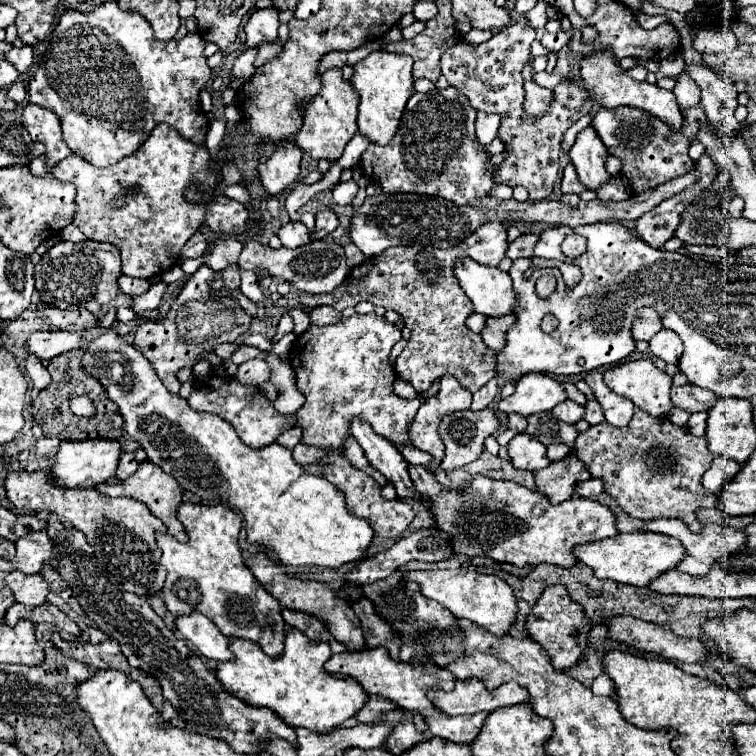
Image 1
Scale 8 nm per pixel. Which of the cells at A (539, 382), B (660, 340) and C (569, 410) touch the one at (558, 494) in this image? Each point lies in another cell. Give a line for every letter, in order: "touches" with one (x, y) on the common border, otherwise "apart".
A: apart
B: apart
C: apart

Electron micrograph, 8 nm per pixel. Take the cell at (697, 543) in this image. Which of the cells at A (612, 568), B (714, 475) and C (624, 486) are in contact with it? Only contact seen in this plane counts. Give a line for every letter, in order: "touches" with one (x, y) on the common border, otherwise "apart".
A: touches (672, 537)
B: apart
C: touches (678, 519)

